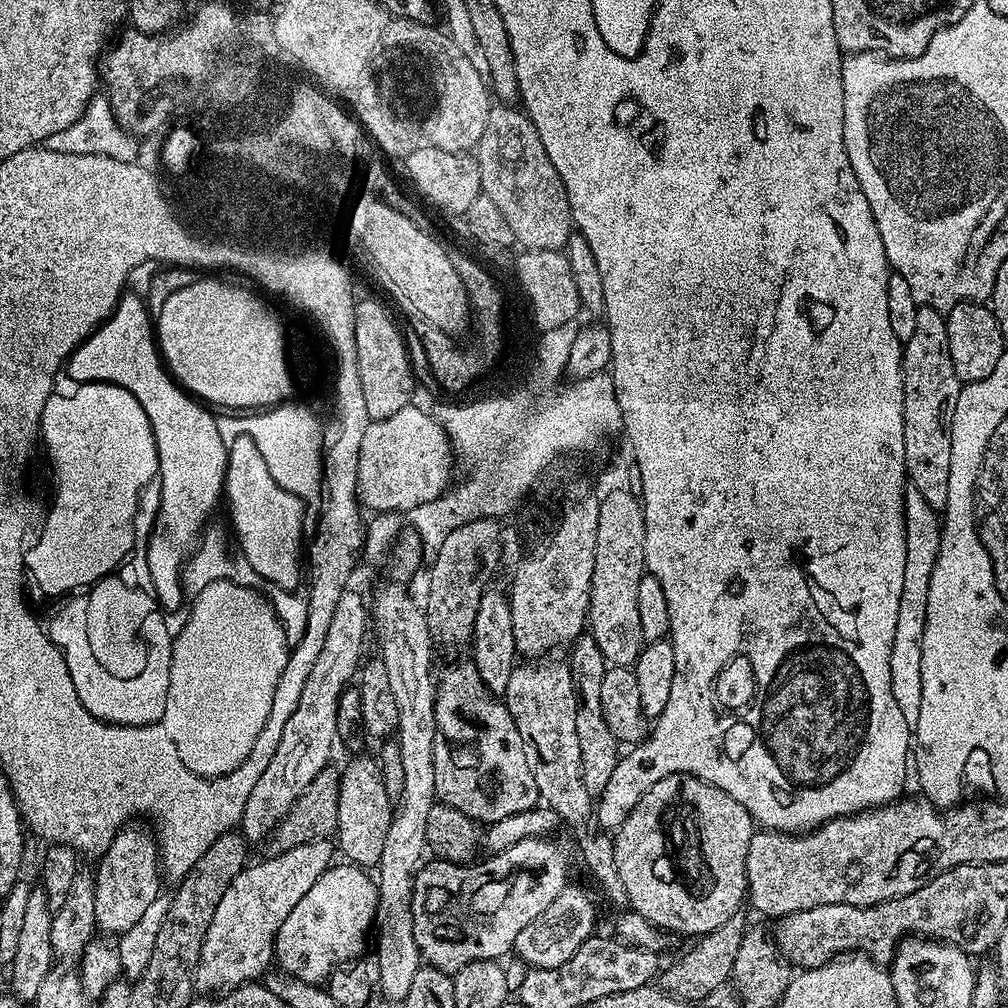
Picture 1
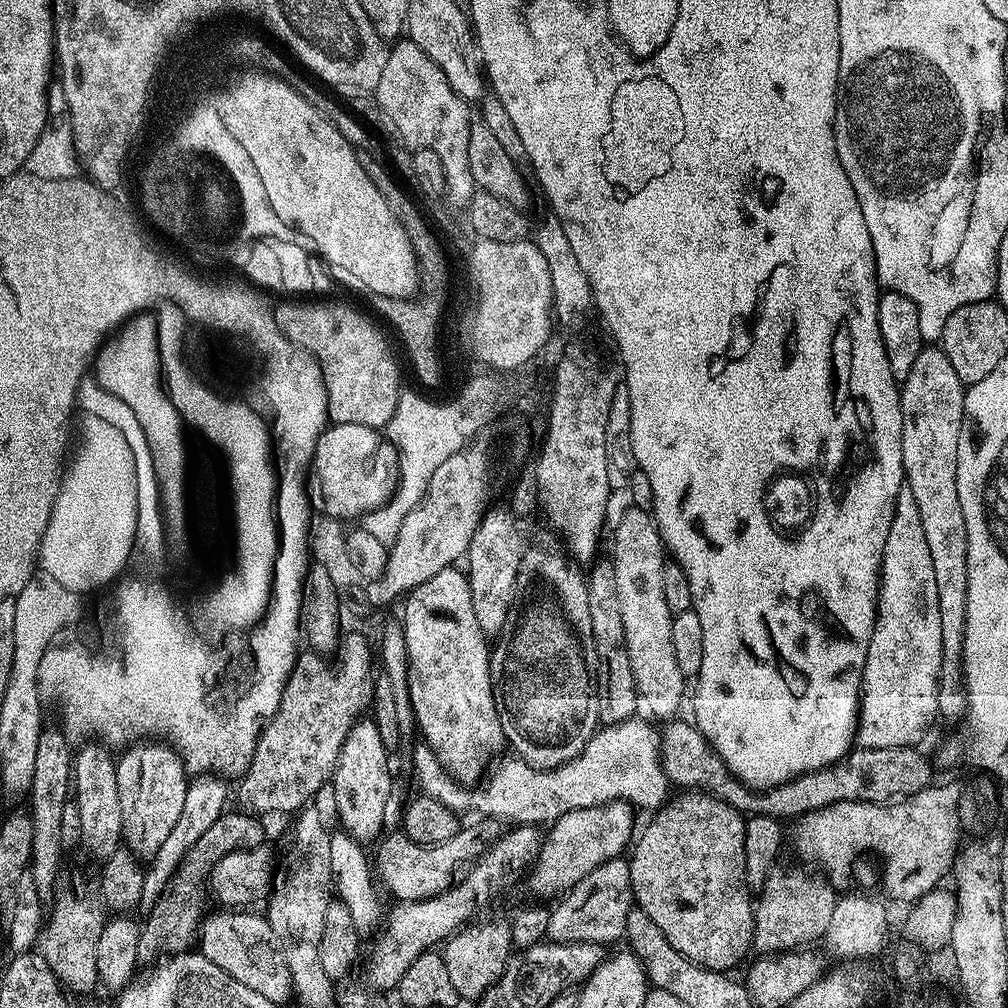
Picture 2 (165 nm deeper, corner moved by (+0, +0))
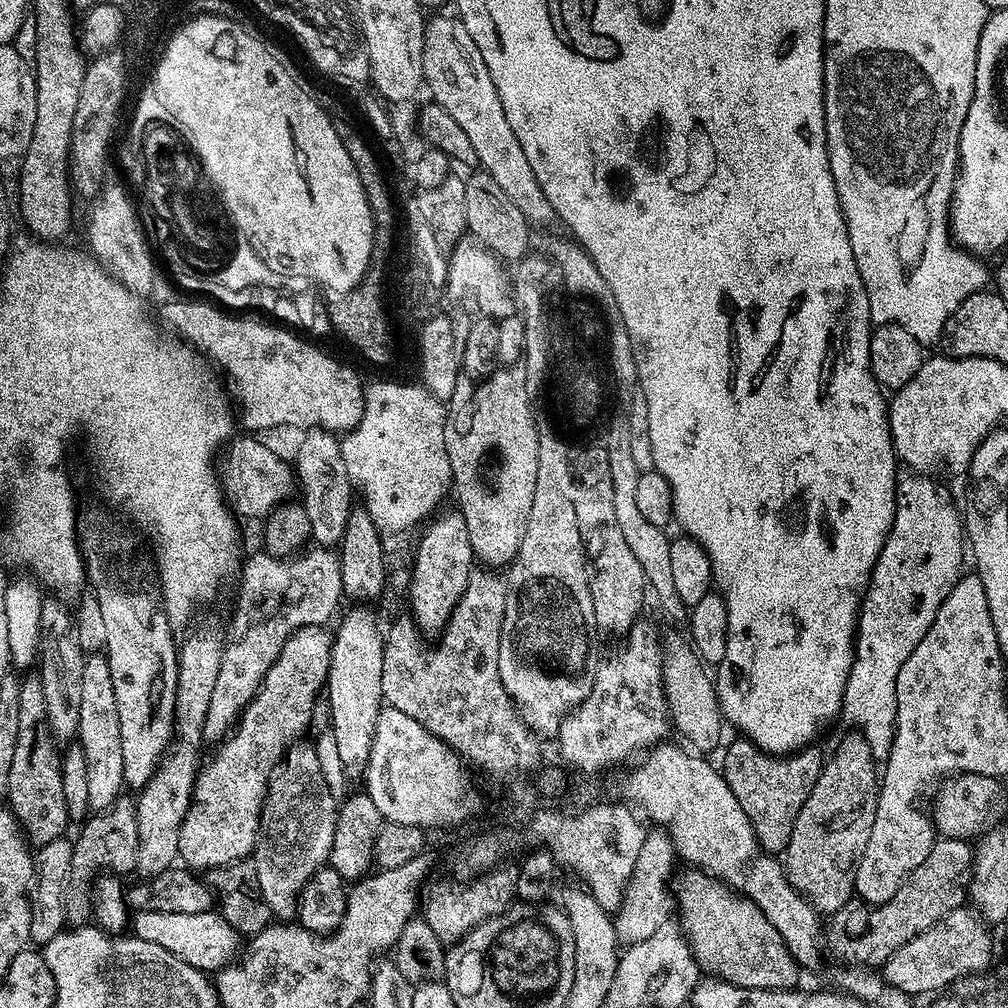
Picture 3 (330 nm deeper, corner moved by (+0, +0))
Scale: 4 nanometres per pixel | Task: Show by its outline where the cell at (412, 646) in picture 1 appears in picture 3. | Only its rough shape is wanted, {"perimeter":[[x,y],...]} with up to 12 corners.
{"perimeter":[[312,430],[294,459],[311,539],[339,545],[354,507],[340,440]]}

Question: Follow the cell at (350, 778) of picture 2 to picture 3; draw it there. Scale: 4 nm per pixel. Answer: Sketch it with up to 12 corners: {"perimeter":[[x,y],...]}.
{"perimeter":[[352,606],[334,628],[328,716],[349,781],[382,707],[382,624]]}

